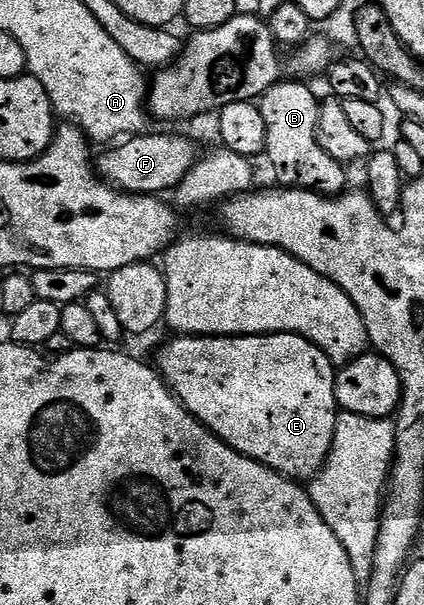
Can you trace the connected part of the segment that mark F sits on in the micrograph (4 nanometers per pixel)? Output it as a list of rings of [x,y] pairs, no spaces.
[[[164,132],[152,135],[133,135],[115,146],[109,147],[112,148],[109,152],[104,152],[101,156],[99,153],[94,164],[97,173],[113,188],[122,192],[130,192],[138,196],[171,193],[180,185],[182,178],[186,178],[186,174],[190,174],[190,170],[196,165],[198,159],[196,144],[184,136],[167,136]]]

